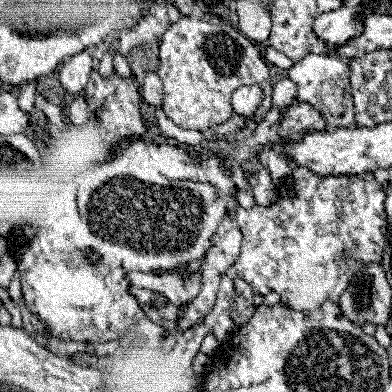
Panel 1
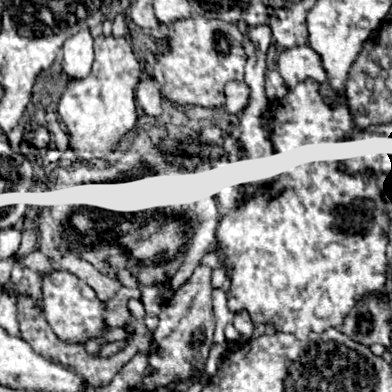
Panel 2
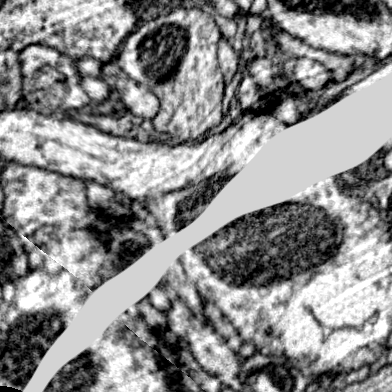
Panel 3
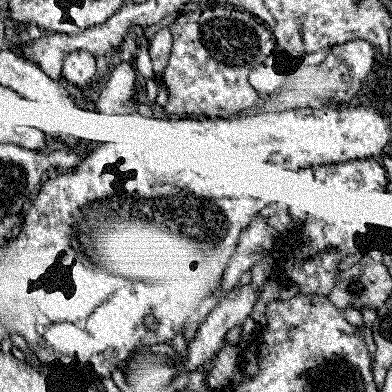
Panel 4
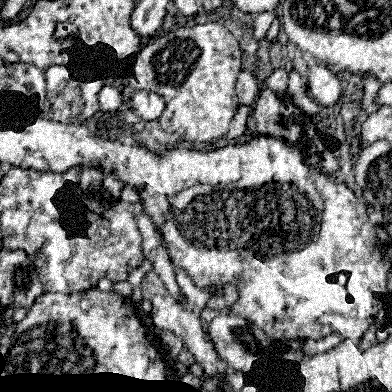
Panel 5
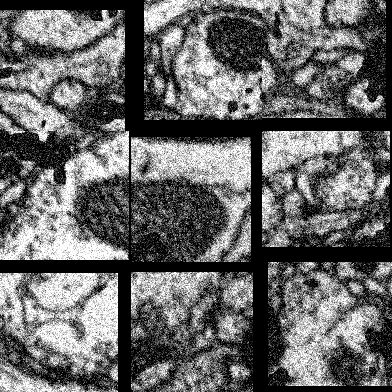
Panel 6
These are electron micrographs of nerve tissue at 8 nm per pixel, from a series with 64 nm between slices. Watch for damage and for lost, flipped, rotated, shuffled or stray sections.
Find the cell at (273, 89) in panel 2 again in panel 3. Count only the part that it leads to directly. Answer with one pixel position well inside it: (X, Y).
(94, 89)

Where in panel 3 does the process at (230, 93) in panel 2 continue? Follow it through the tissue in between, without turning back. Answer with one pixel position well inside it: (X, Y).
(141, 104)

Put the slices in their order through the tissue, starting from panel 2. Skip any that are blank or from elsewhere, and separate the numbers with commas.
2, 1, 5, 3, 4, 6

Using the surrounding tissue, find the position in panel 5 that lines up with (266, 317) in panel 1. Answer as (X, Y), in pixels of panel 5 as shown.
(117, 309)

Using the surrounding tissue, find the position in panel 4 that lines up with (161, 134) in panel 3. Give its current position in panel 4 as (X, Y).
(242, 111)

